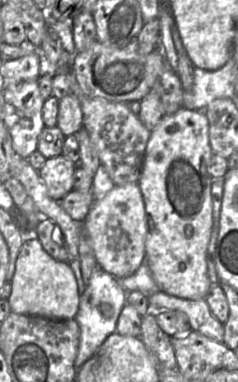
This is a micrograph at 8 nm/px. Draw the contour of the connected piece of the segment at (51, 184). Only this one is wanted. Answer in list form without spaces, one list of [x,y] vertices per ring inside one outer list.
[[[62,154],[46,159],[38,173],[52,199],[61,201],[73,190],[76,166]]]

